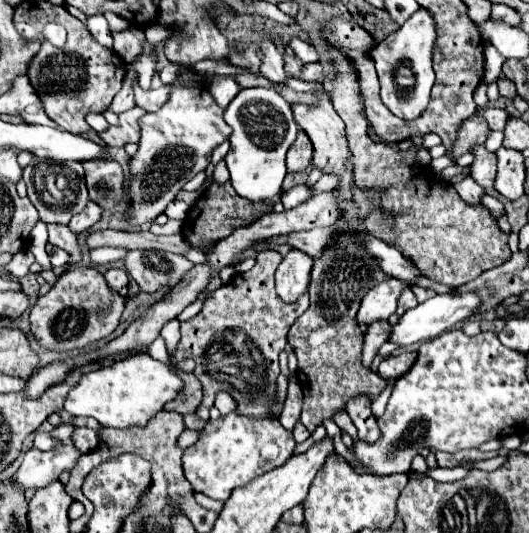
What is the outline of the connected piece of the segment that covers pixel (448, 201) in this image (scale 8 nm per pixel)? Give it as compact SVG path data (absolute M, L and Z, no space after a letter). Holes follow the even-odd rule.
M337 57L333 65L341 71L341 75L333 79L333 107L347 125L355 183L365 193L381 193L379 207L371 207L371 213L365 219L367 231L387 245L397 247L427 279L449 287L465 285L477 279L483 271L503 265L511 257L511 249L507 245L507 235L501 233L487 207L467 205L451 183L419 165L415 149L399 151L387 143L373 141L367 135L367 119L363 115L363 103L359 99L359 87L351 73L351 65L343 57ZM385 213L395 217L393 225L385 223Z

